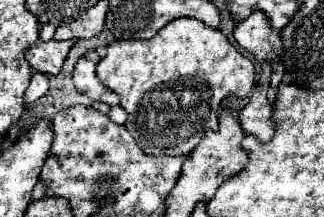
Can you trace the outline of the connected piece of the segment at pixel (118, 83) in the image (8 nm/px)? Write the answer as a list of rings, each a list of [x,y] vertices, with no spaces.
[[[177,18],[165,24],[149,40],[123,40],[111,44],[105,58],[97,64],[95,74],[105,88],[119,96],[121,108],[127,112],[125,128],[149,156],[189,154],[207,130],[217,130],[221,102],[225,98],[245,98],[255,84],[253,62],[241,56],[223,32],[205,26],[195,18]]]

